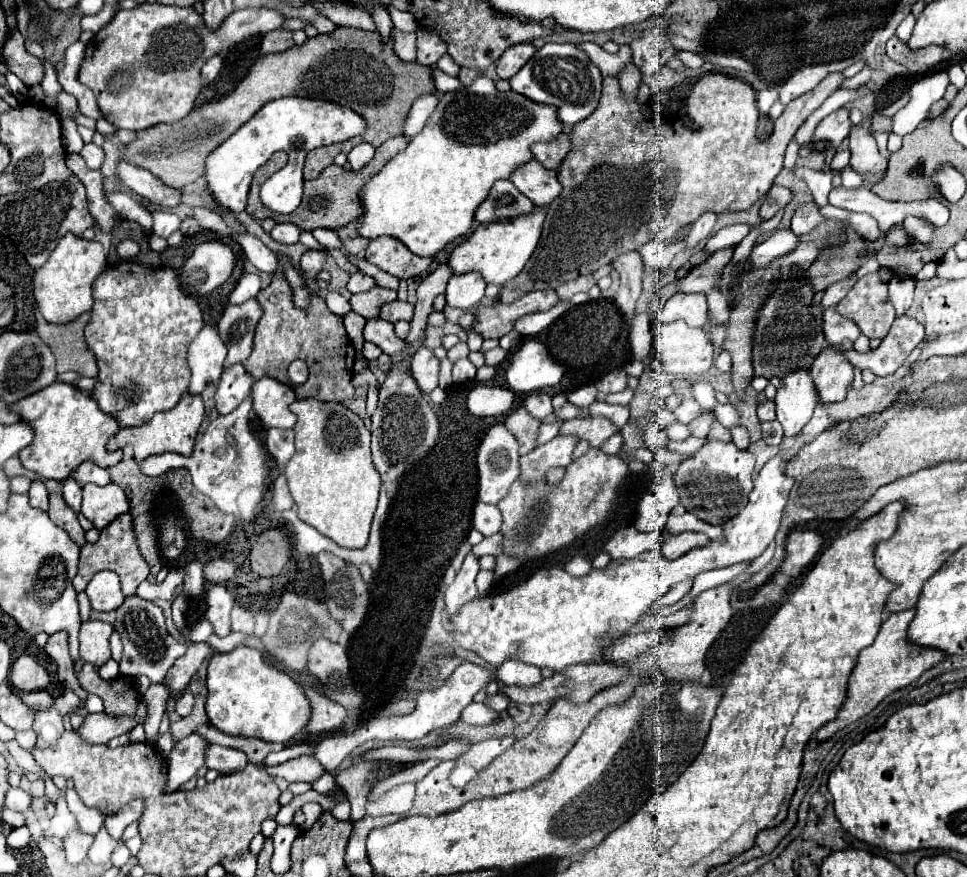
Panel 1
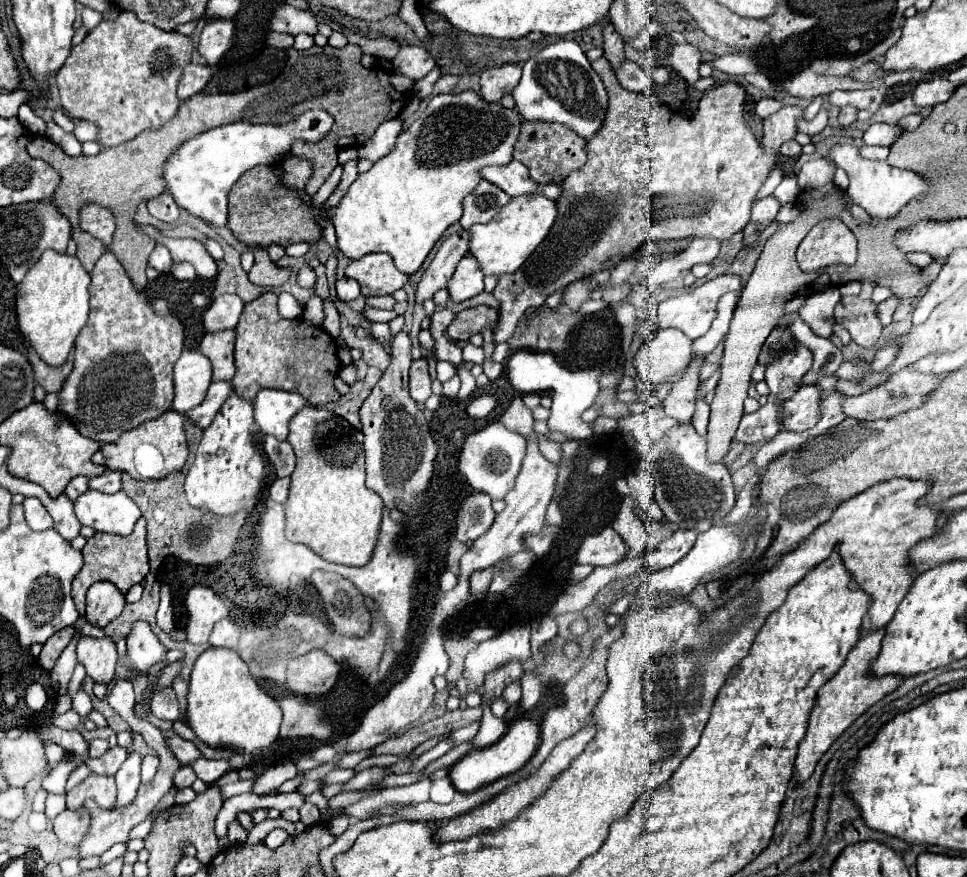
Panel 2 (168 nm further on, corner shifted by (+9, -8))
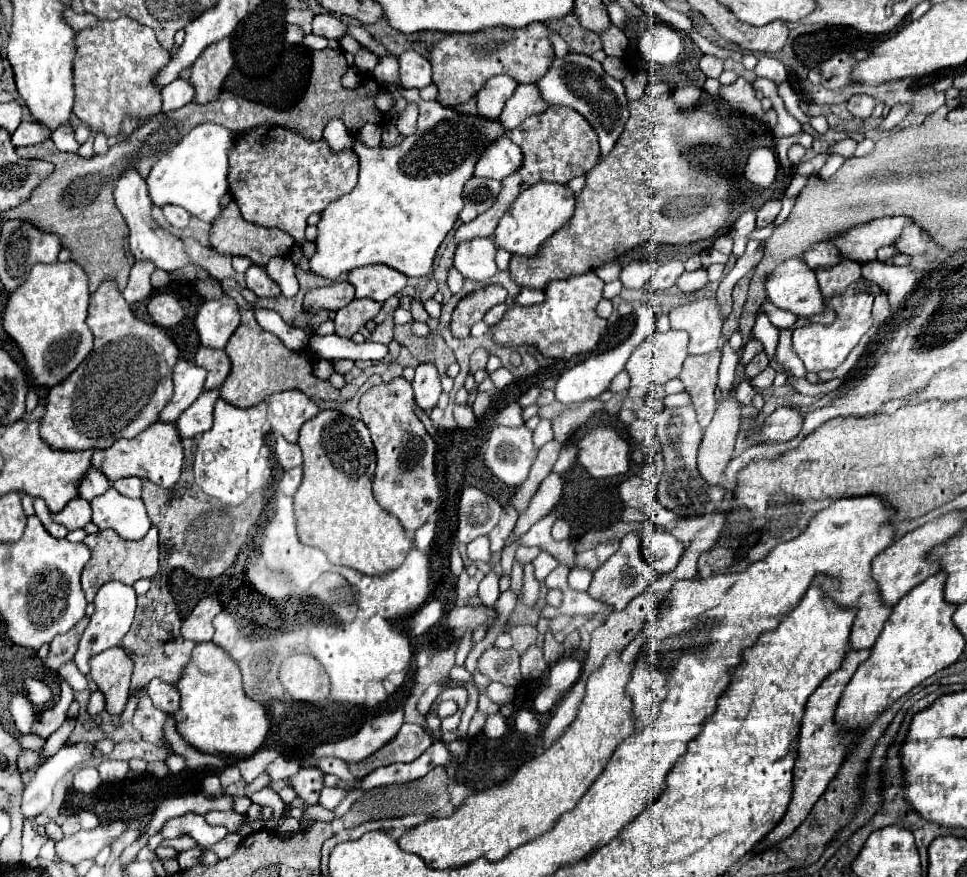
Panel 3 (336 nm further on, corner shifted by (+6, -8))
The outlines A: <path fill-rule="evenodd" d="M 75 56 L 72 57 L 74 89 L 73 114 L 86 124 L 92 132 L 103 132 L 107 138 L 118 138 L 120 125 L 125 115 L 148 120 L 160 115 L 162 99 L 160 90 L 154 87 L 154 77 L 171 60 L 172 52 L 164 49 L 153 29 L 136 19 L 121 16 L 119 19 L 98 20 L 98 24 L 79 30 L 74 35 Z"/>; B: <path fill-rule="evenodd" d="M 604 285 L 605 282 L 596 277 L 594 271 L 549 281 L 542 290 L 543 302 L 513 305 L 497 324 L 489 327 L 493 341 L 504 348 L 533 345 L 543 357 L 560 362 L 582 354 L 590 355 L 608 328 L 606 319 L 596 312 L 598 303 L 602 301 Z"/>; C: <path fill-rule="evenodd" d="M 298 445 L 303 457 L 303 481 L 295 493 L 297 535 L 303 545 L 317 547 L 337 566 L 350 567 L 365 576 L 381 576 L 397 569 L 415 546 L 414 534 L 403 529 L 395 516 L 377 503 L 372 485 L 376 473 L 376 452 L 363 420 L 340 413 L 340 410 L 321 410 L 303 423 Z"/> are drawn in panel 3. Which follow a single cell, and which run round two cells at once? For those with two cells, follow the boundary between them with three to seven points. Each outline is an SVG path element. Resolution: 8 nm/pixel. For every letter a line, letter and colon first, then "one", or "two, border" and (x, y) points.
A: one
B: one
C: one

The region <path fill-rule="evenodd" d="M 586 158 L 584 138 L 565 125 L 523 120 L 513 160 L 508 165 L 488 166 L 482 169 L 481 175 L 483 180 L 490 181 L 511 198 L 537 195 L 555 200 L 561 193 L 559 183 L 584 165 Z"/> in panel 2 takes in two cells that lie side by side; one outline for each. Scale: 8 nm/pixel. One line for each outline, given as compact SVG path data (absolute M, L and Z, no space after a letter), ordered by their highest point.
M523 120L513 160L527 165L530 177L540 184L561 183L569 173L579 169L586 161L585 140L560 124Z
M516 160L510 161L508 165L488 166L482 169L481 175L483 180L490 181L511 198L537 195L555 200L561 193L557 183L540 184L534 181L529 175L527 165Z

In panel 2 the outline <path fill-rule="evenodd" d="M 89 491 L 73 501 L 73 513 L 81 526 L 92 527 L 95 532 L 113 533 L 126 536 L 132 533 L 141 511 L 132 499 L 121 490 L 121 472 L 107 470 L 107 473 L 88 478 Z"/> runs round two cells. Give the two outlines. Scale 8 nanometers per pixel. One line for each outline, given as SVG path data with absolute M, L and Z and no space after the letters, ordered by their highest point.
M107 470L107 473L88 478L89 490L112 494L121 491L121 472Z
M122 490L112 494L85 491L73 501L73 513L81 526L122 536L132 533L141 516L139 507Z

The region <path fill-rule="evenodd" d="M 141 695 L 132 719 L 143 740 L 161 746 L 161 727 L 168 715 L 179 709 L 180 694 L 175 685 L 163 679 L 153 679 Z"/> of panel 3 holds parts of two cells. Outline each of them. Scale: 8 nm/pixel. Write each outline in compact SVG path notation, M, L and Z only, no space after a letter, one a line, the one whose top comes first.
M156 678L147 685L146 689L153 706L163 711L167 716L179 709L180 694L175 685Z
M143 693L137 703L137 711L135 711L132 723L140 732L143 740L152 745L161 746L161 727L164 726L166 718L167 715L163 711L153 706L148 693Z

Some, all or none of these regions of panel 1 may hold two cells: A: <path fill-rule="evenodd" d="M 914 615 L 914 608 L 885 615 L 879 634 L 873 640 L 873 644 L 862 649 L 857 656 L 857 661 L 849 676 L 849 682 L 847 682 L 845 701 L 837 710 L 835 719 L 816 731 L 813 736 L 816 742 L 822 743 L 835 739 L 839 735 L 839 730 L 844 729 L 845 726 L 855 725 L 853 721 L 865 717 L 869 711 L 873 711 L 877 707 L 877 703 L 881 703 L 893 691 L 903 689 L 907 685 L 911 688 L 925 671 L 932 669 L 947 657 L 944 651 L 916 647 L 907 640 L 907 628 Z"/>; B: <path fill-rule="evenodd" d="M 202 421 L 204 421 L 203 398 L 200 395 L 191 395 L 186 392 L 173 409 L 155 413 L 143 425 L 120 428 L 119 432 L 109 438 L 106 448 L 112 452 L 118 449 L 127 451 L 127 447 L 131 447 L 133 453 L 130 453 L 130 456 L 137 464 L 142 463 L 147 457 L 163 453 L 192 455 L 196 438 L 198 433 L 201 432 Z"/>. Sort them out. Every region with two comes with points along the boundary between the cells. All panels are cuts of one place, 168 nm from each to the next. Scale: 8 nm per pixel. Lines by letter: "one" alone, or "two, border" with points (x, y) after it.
A: one
B: one

